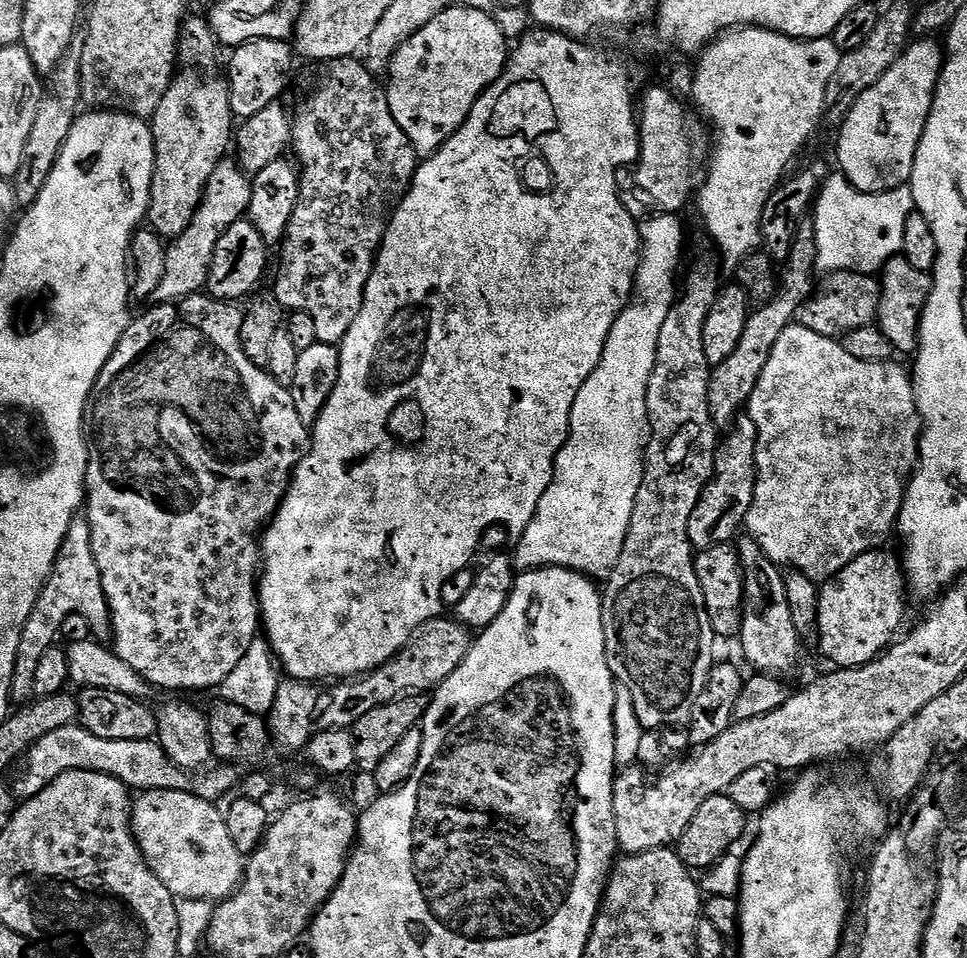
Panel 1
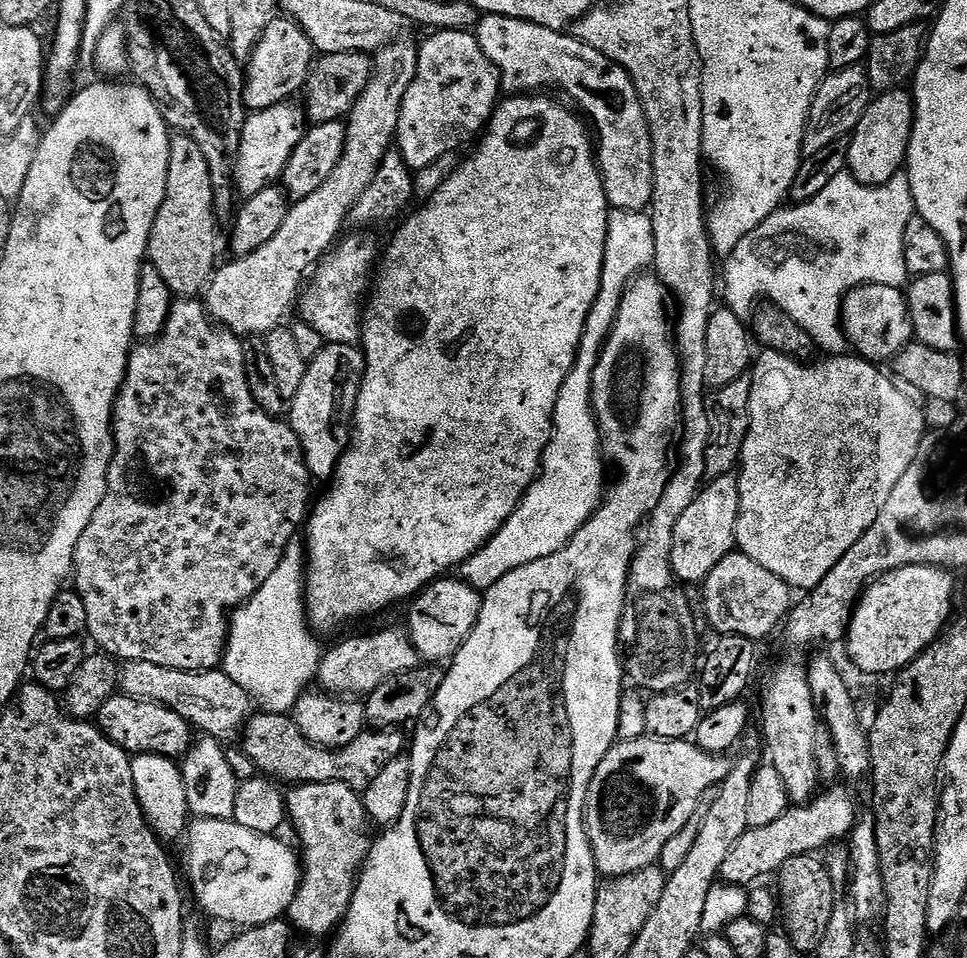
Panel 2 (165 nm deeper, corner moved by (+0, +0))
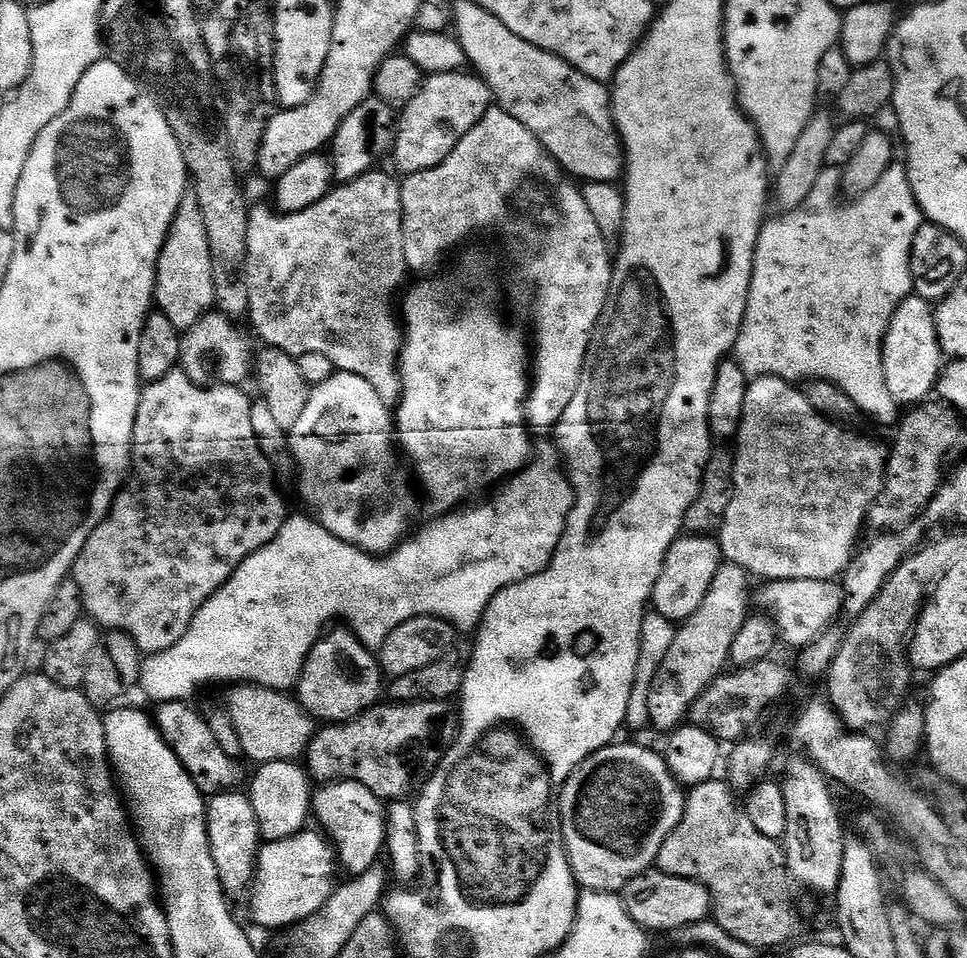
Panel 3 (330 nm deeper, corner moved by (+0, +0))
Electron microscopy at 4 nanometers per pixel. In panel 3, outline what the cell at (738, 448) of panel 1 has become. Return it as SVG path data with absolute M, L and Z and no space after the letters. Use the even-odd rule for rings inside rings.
M684 534L672 545L664 559L658 582L652 591L650 601L654 612L673 622L683 622L702 606L702 598L710 590L710 582L720 569L722 553L719 539L708 534Z

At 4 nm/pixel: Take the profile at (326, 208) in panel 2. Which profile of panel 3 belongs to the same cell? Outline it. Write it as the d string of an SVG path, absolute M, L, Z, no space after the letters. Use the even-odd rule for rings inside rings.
M218 311L206 313L181 335L179 371L184 372L190 382L201 386L215 380L221 384L243 385L243 380L247 376L249 379L254 372L254 347L252 348L253 337L240 328L243 327L239 323L229 320Z

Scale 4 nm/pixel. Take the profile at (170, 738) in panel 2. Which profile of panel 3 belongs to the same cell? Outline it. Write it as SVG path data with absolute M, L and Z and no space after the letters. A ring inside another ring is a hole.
M183 700L166 702L159 705L154 712L154 723L156 729L162 734L162 738L174 750L178 762L190 774L194 786L205 797L211 798L219 792L231 792L237 787L240 780L241 761L235 756L226 754L222 746L214 739L214 734L210 734L210 726L203 715L192 709L191 703Z

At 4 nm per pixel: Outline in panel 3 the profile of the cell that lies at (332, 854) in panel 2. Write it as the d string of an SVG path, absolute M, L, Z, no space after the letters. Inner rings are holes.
M335 780L333 784L326 784L317 787L312 794L311 815L314 820L321 824L323 835L334 845L335 855L338 857L338 864L341 869L348 871L349 877L360 876L366 870L377 867L376 860L385 851L386 845L386 822L388 813L386 811L385 801L379 800L362 782L357 780Z

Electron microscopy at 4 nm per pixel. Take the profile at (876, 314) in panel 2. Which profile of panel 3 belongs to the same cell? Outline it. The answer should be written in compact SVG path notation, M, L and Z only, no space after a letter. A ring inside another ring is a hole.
M913 294L894 310L884 335L882 366L886 386L897 405L916 406L927 401L931 392L933 395L942 371L942 353L936 334L934 308L929 301Z

